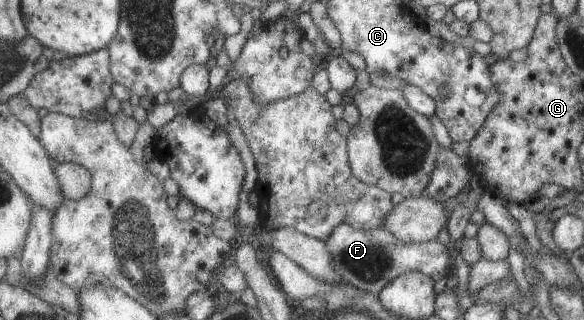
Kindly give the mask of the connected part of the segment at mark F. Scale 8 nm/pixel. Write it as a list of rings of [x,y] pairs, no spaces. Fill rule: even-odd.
[[[342,224],[326,243],[327,251],[331,251],[333,255],[335,271],[354,287],[377,295],[403,273],[415,271],[433,279],[447,274],[451,267],[449,246],[441,245],[437,239],[405,243],[384,228],[357,230],[348,224]]]

